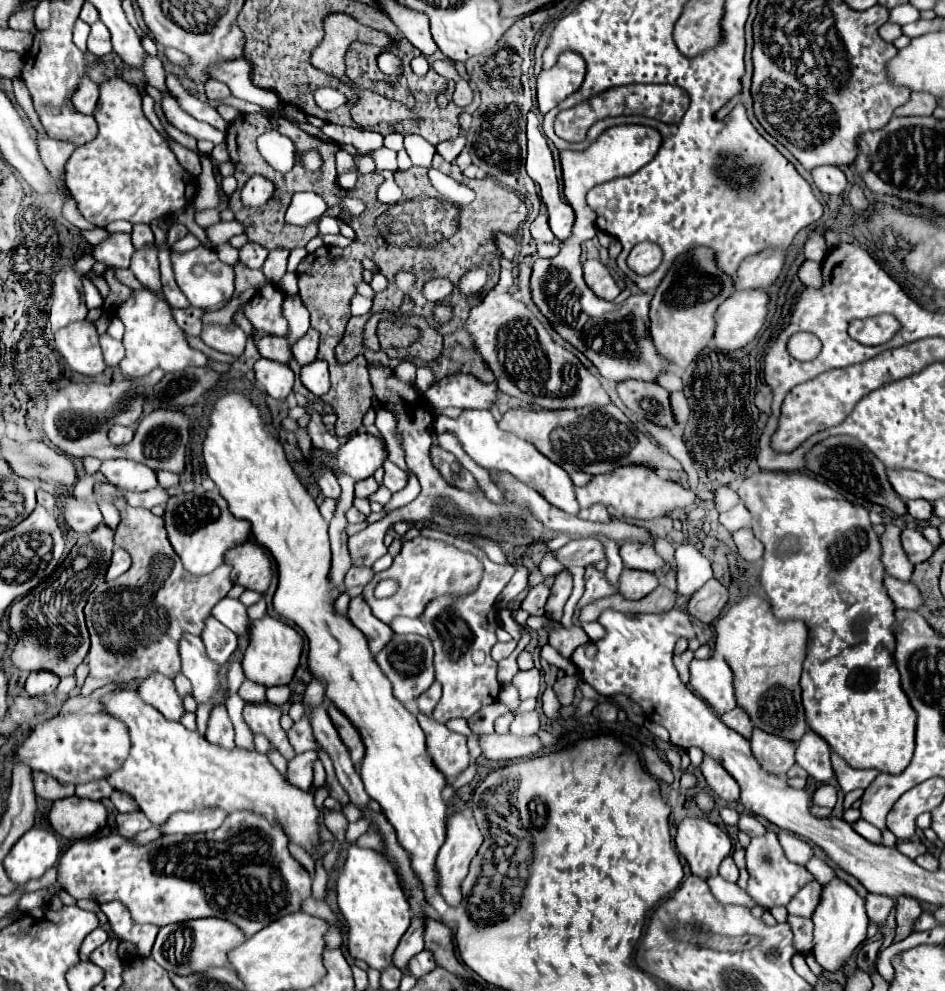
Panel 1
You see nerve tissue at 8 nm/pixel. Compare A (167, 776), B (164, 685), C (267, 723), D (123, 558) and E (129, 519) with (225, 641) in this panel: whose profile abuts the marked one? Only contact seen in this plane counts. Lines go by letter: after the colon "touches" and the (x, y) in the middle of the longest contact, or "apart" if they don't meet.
A: apart
B: apart
C: apart
D: apart
E: touches (204, 624)

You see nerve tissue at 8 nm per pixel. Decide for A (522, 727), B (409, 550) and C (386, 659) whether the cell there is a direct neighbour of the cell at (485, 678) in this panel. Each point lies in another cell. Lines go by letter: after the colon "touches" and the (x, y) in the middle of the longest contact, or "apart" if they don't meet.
A: apart
B: touches (448, 594)
C: touches (431, 645)

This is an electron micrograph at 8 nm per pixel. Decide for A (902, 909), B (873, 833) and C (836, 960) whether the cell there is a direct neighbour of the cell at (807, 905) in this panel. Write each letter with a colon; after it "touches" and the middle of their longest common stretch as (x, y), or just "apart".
A: apart
B: apart
C: touches (819, 902)

